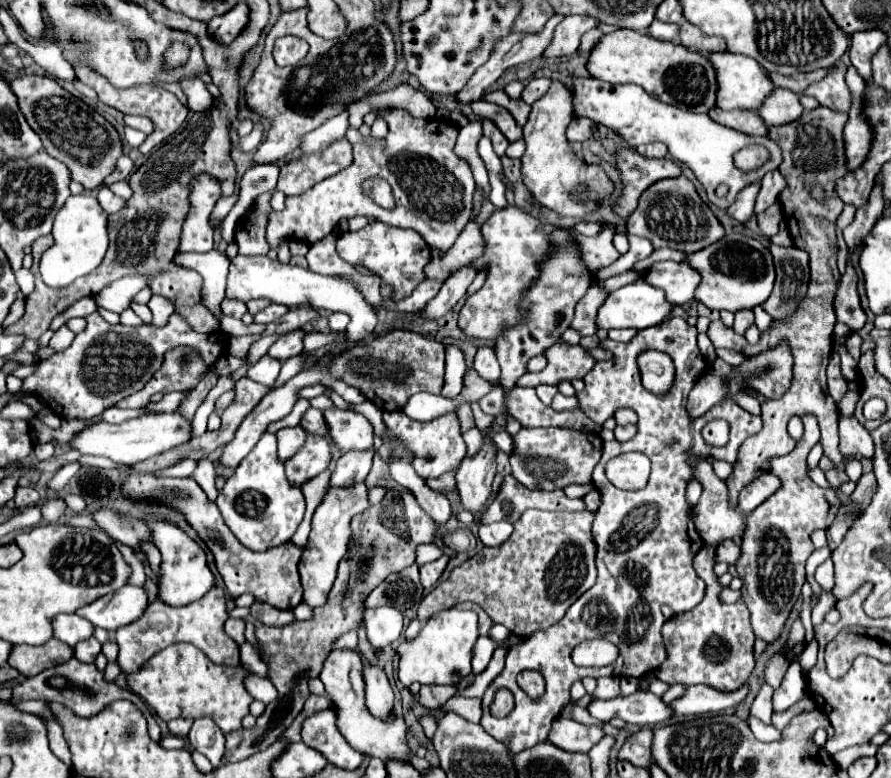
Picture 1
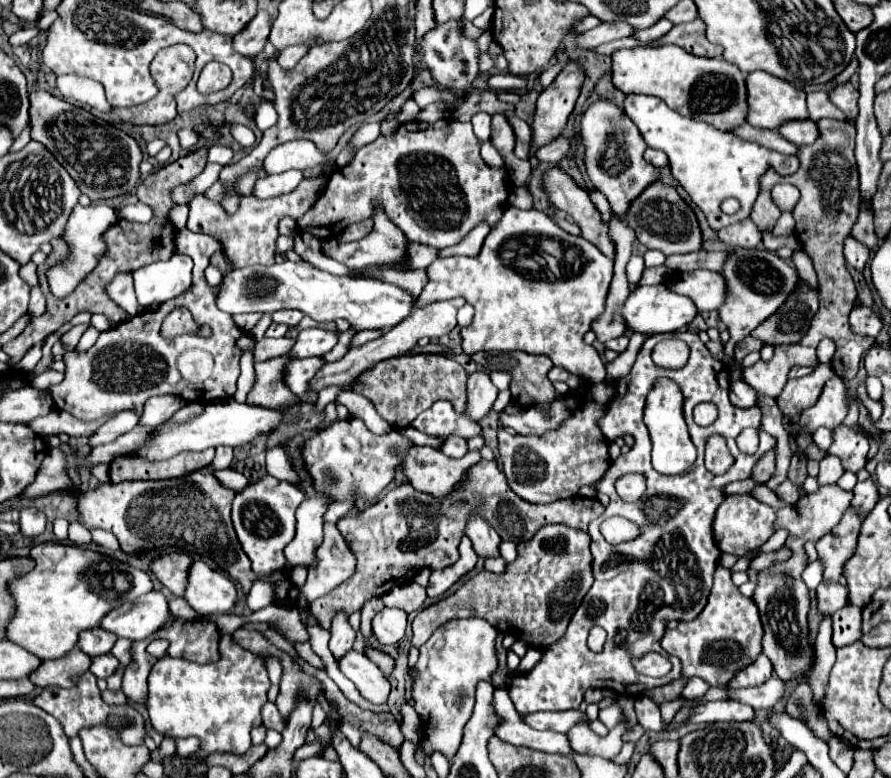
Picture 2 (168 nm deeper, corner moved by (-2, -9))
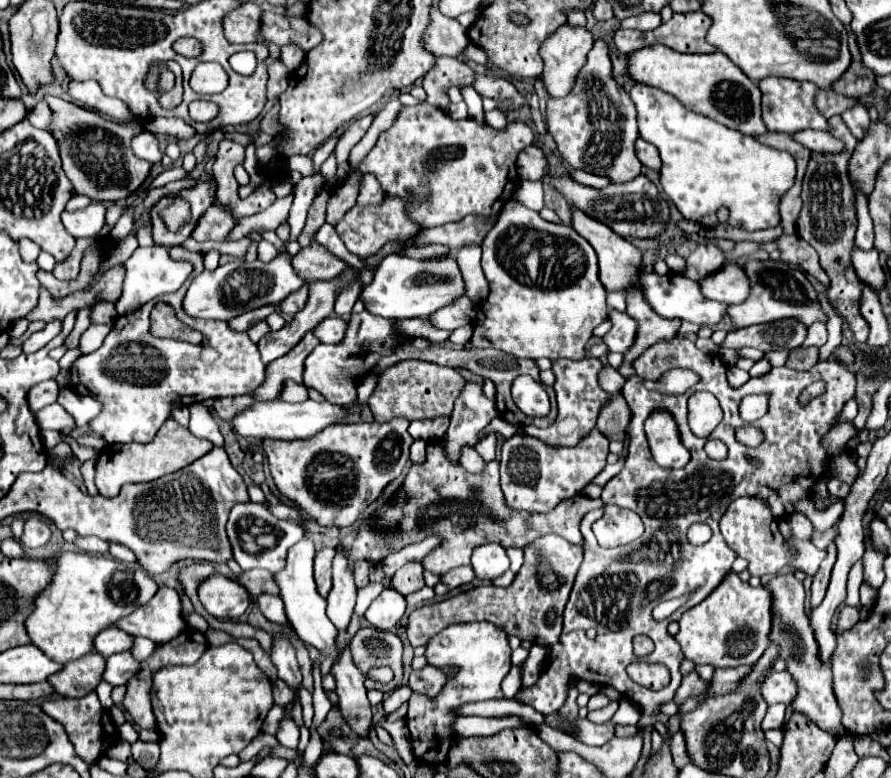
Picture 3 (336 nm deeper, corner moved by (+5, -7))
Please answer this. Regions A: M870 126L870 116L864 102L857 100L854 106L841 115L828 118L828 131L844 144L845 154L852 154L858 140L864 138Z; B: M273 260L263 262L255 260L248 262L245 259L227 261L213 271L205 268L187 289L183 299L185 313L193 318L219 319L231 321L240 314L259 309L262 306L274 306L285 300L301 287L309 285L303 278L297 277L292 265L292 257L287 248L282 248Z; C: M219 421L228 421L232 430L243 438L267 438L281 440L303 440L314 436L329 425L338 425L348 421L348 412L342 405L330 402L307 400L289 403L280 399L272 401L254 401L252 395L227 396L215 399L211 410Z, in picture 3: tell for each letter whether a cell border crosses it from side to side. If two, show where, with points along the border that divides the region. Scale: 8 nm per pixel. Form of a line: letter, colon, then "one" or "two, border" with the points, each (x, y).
A: two, border (841, 115), (842, 121), (857, 141)
B: one
C: two, border (254, 402), (240, 410), (226, 420)

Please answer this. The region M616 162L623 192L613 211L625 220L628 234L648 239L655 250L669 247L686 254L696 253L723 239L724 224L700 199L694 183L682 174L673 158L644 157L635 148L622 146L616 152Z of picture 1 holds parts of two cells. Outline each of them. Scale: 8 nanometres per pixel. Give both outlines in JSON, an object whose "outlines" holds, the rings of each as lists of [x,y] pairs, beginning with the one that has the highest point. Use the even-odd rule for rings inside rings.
{"outlines":[[[[619,147],[616,152],[617,171],[623,184],[623,192],[613,205],[615,215],[627,220],[637,207],[640,194],[663,179],[680,177],[679,163],[667,156],[649,158],[638,154],[635,148]]],[[[684,175],[652,184],[640,194],[636,209],[625,220],[628,234],[648,239],[655,250],[669,247],[686,254],[696,253],[723,239],[724,224],[696,191],[694,183]]]]}

